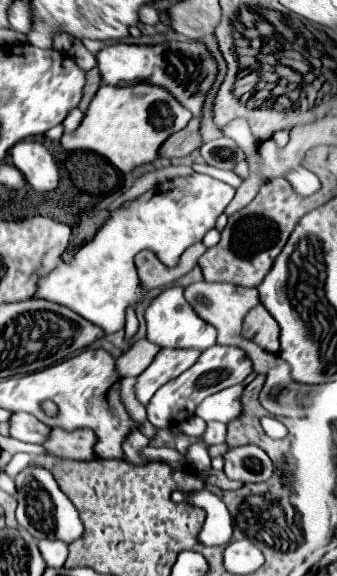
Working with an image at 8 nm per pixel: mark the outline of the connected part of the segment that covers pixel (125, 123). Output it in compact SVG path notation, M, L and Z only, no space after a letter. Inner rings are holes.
M102 85L94 95L94 101L82 125L74 133L64 133L60 145L68 151L94 151L106 157L116 169L130 173L140 165L154 163L160 157L160 147L164 145L164 141L172 133L184 129L190 119L192 113L186 107L182 107L166 89L156 89L154 85ZM170 117L172 127L168 127Z

